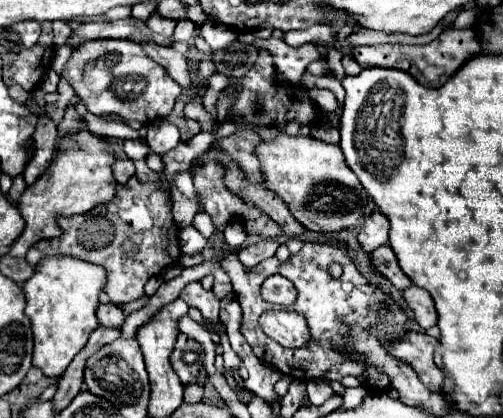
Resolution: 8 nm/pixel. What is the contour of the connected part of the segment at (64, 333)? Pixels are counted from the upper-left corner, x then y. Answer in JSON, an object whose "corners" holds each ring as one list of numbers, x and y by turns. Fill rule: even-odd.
{"corners":[[48,256,36,266,32,278,24,284,26,310,24,314,32,324,34,354,32,366,40,368,48,378,60,378,72,358,84,348,90,332,98,326,96,308,98,296,104,288,106,272,96,264,76,260,70,256]]}

